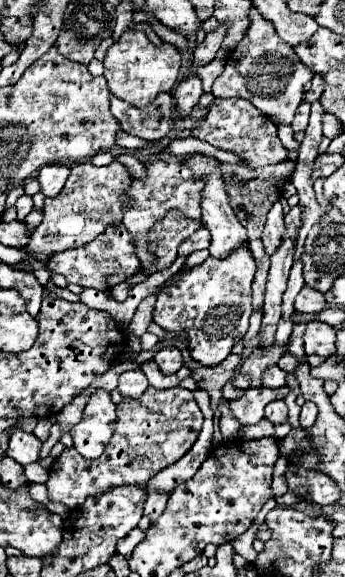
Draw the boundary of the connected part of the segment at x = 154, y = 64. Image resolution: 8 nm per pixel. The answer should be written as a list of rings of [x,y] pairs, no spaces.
[[[128,30],[108,48],[104,58],[104,78],[116,98],[130,102],[132,106],[148,106],[160,92],[170,92],[174,88],[178,82],[180,62],[182,54],[174,46],[154,46],[144,32]]]

